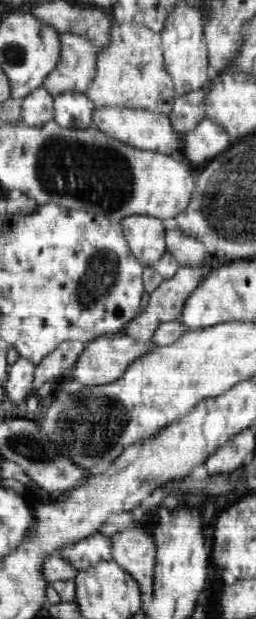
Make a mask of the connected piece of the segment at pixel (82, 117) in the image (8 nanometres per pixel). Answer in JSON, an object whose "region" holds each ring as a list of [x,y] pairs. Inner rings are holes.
{"region":[[[64,92],[54,98],[54,120],[62,128],[86,130],[92,127],[97,106],[83,92]]]}

